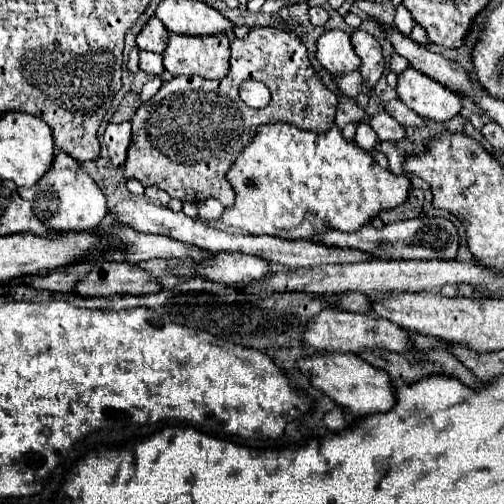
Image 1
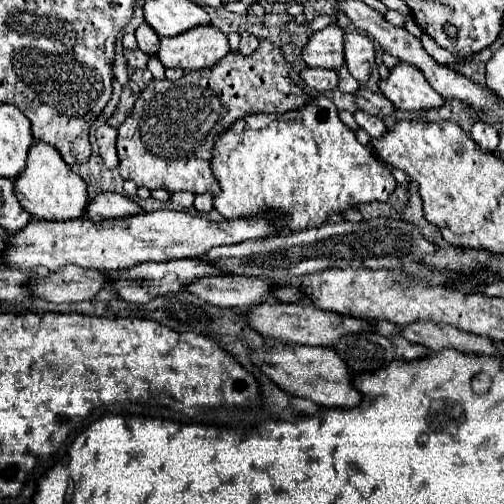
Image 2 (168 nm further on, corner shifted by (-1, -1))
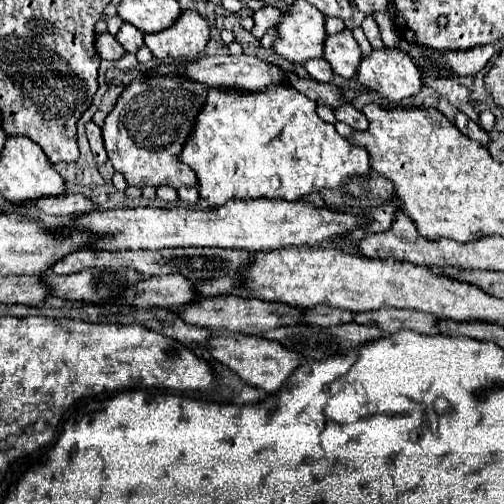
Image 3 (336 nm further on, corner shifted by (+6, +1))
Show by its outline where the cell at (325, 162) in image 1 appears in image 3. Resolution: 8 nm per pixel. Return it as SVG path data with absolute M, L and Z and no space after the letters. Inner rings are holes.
M270 85L266 87L264 91L248 91L246 95L244 93L236 93L236 91L224 91L224 89L214 89L214 91L208 91L206 95L206 103L204 107L200 109L198 117L196 117L196 125L190 133L190 137L186 139L184 147L182 147L182 153L180 153L180 161L190 165L194 171L196 171L196 177L198 177L198 193L200 197L210 205L210 207L220 207L224 205L226 201L230 199L286 199L286 201L296 201L300 199L302 195L308 195L308 193L318 193L320 189L326 189L326 187L340 187L340 183L348 177L348 175L366 175L368 173L368 151L364 147L354 147L350 145L344 137L340 137L334 129L334 125L322 121L318 115L316 115L316 103L312 103L312 99L308 99L306 95L300 95L298 91L292 91L292 87L288 85Z

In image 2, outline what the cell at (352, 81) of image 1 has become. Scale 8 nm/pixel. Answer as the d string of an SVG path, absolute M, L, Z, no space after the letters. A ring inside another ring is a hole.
M307 67L305 71L301 71L301 77L303 81L317 89L319 93L325 93L325 91L333 91L337 89L337 83L339 83L339 75L337 71L333 69L315 69L315 67Z

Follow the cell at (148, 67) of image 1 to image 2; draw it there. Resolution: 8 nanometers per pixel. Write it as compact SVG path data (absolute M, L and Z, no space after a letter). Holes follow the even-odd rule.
M125 49L125 59L131 69L147 69L147 63L149 63L149 55L143 53L141 49L135 49L135 51Z

